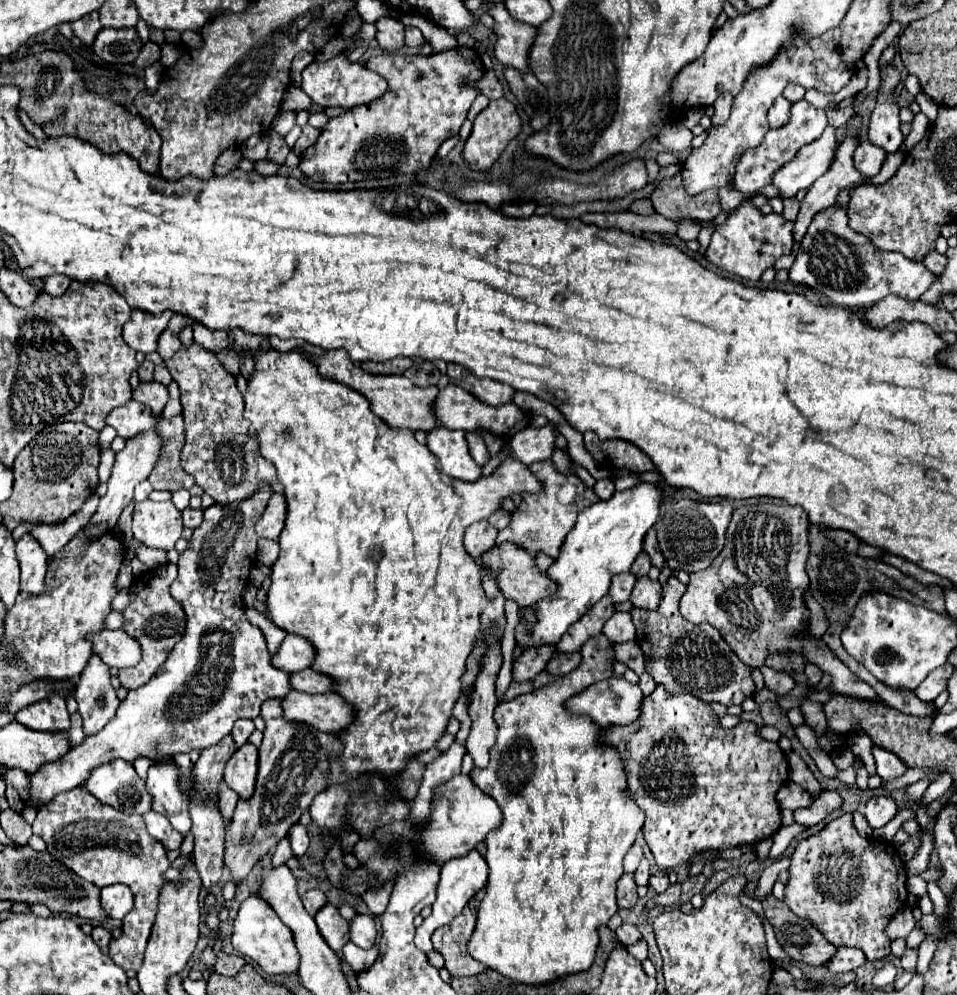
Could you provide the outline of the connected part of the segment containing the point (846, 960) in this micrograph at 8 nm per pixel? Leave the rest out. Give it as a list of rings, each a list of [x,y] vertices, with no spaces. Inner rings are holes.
[[[840,947],[826,967],[834,973],[846,973],[846,971],[856,971],[866,961],[868,959],[866,959],[866,955],[862,955],[862,951],[850,949],[850,947]]]

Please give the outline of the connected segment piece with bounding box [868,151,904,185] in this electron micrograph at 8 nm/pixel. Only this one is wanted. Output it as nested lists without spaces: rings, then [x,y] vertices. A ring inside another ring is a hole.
[[[896,151],[894,155],[888,155],[886,161],[884,161],[884,165],[882,165],[882,169],[880,169],[880,173],[876,177],[870,177],[868,181],[876,183],[876,185],[886,183],[898,171],[898,167],[902,165],[902,161],[904,161],[904,153],[902,151]]]

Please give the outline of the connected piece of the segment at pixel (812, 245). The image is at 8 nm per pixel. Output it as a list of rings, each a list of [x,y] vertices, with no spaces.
[[[832,205],[832,207],[824,209],[824,211],[818,211],[814,215],[812,225],[808,227],[804,239],[800,241],[796,261],[790,267],[790,281],[812,287],[812,289],[824,293],[826,297],[830,297],[832,303],[836,303],[840,307],[848,307],[848,309],[870,307],[870,305],[878,303],[880,299],[884,299],[890,293],[894,293],[894,295],[898,295],[898,297],[902,297],[906,301],[918,301],[922,297],[922,293],[934,283],[934,279],[936,279],[936,275],[926,271],[926,267],[922,263],[914,263],[914,261],[906,259],[902,253],[896,253],[896,251],[874,249],[872,241],[866,235],[850,229],[846,207],[836,207],[836,205]]]

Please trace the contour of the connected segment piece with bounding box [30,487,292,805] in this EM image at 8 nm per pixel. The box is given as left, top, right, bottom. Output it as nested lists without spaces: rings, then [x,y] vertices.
[[[264,487],[256,495],[252,495],[246,501],[230,503],[226,507],[212,505],[204,509],[204,521],[200,527],[194,529],[192,539],[188,541],[188,549],[180,553],[178,561],[178,577],[170,587],[170,593],[182,603],[186,611],[186,633],[176,643],[176,647],[170,651],[166,663],[158,667],[156,675],[142,685],[140,689],[128,691],[128,697],[120,703],[116,717],[96,735],[90,735],[82,745],[76,745],[64,755],[62,759],[54,763],[46,763],[40,771],[30,775],[30,801],[34,805],[46,805],[50,803],[58,793],[70,791],[84,783],[88,773],[102,765],[110,763],[114,759],[124,759],[128,763],[134,763],[134,759],[148,757],[154,759],[154,755],[176,755],[192,749],[206,749],[214,743],[218,743],[224,735],[232,731],[232,725],[236,719],[254,719],[260,715],[260,705],[266,699],[274,697],[286,697],[290,687],[290,673],[276,669],[270,663],[270,653],[266,651],[266,639],[262,631],[252,625],[246,617],[242,593],[248,587],[250,581],[250,569],[256,565],[256,553],[258,553],[258,537],[254,531],[254,523],[258,521],[258,515],[266,509],[266,503],[270,499],[270,487]]]

